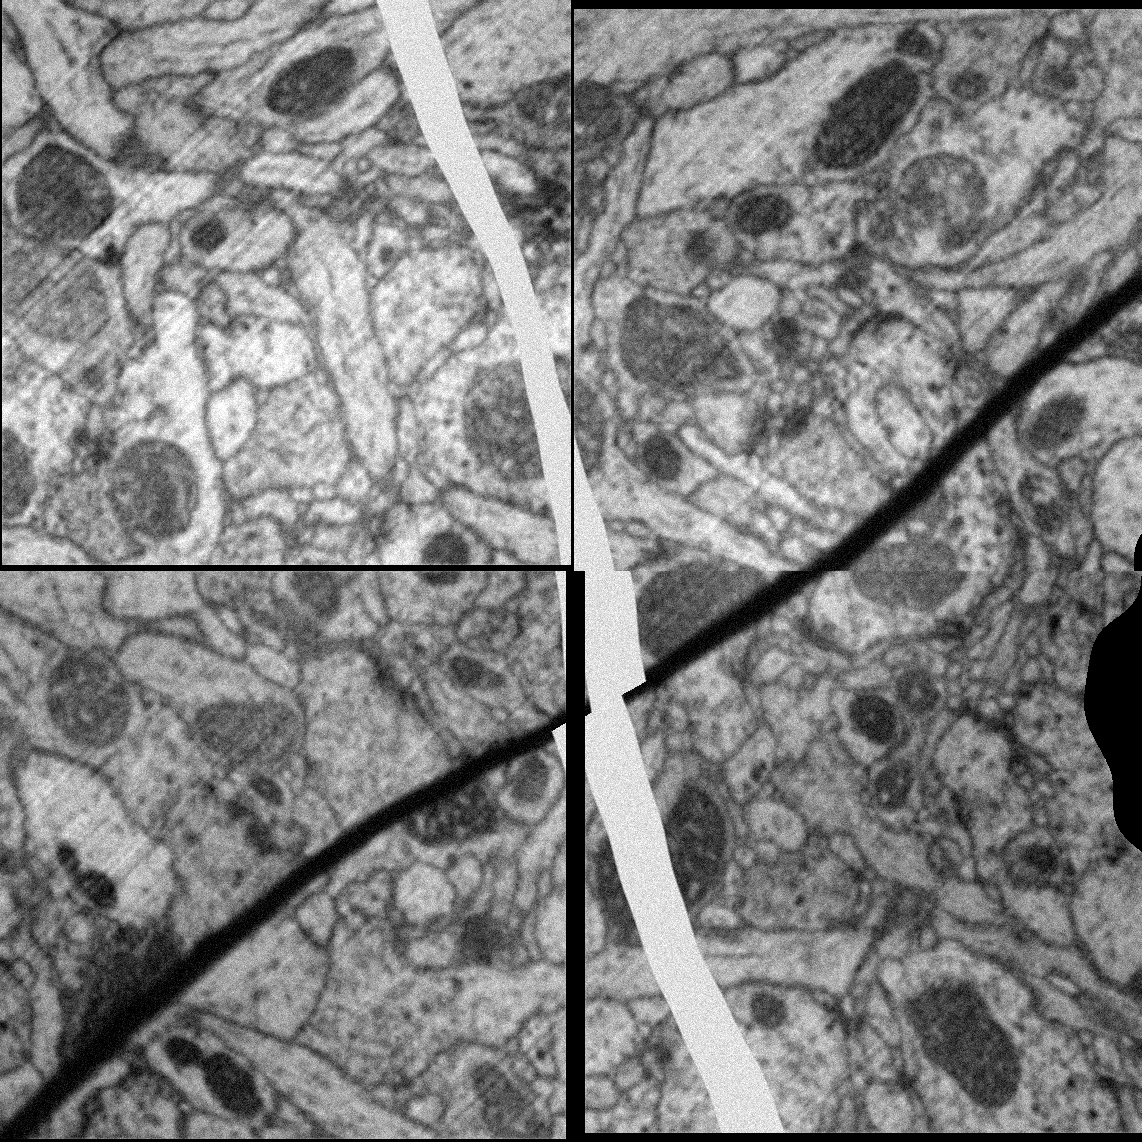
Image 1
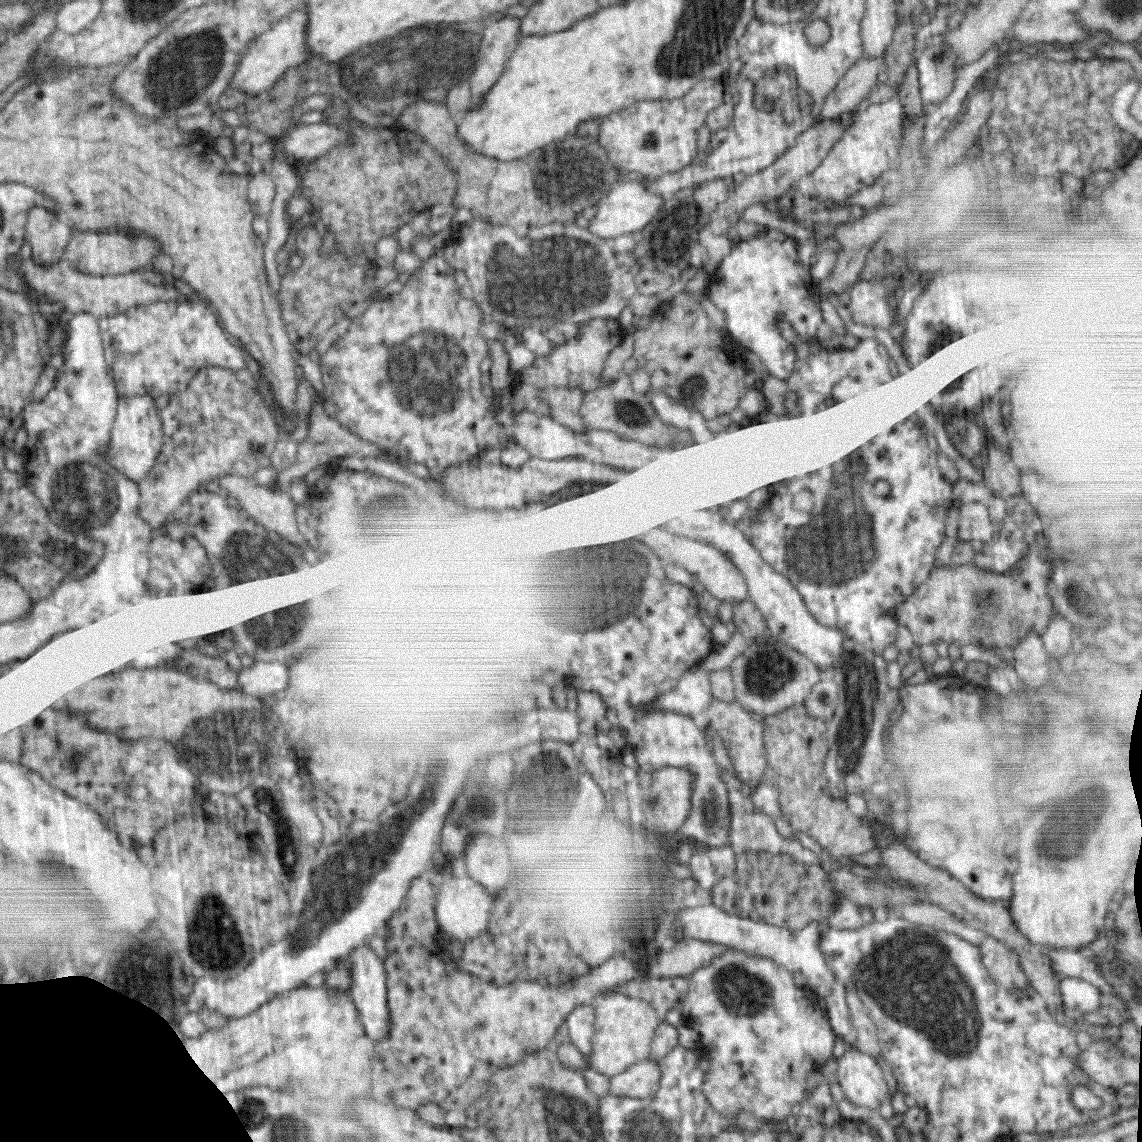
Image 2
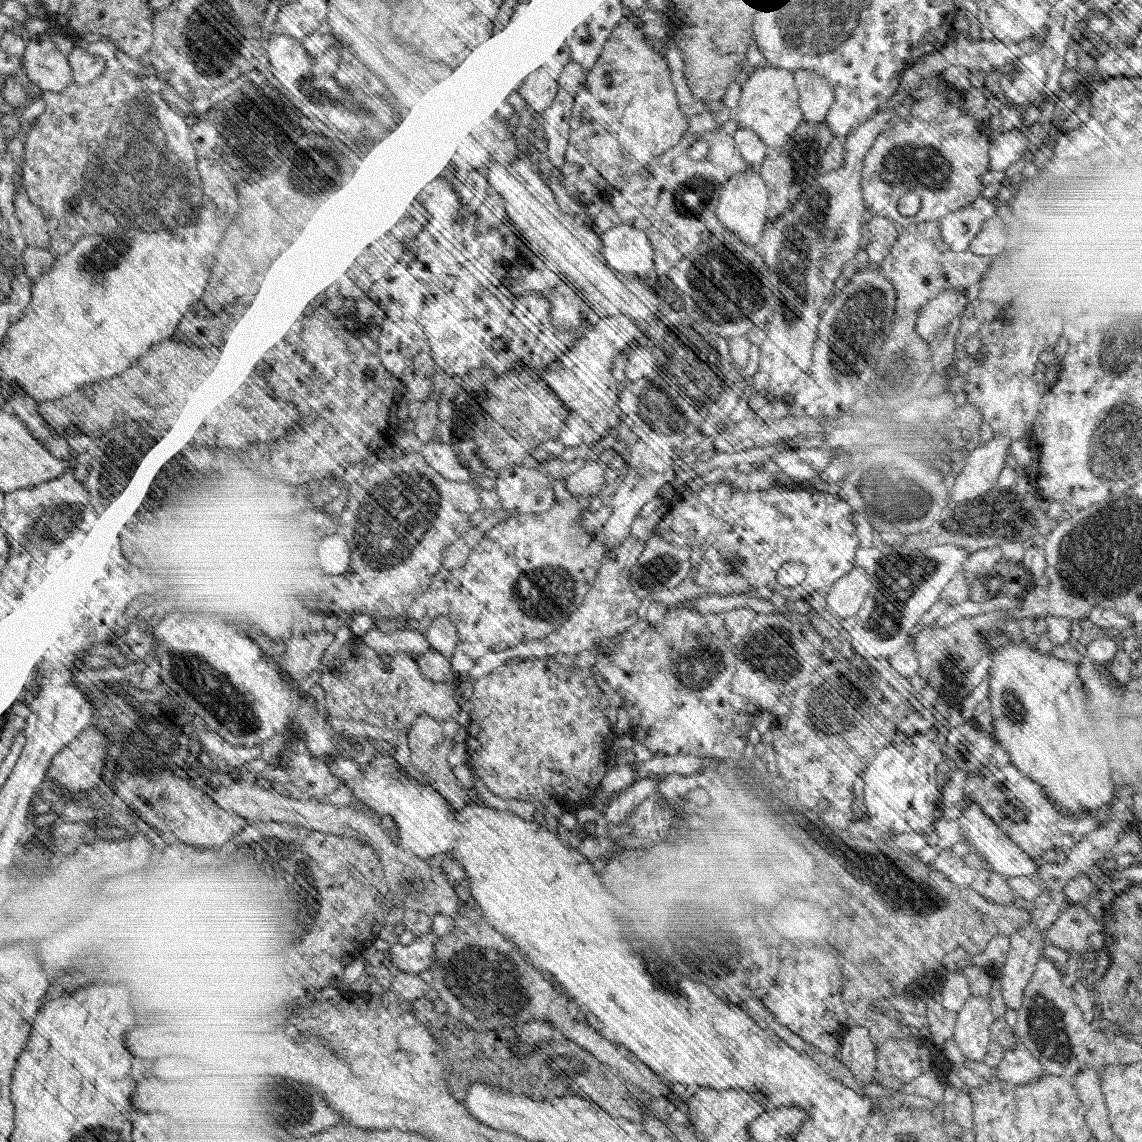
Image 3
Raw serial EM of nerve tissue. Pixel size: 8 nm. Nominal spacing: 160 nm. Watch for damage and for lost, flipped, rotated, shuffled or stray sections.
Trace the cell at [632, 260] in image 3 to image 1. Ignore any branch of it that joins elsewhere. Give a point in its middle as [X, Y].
[423, 892]

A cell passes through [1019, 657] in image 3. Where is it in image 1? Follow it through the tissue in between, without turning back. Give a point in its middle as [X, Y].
[1075, 410]

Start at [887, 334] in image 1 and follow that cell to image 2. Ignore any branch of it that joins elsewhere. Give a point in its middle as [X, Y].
[760, 283]

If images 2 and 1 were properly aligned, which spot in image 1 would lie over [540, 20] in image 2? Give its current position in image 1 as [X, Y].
[692, 90]

